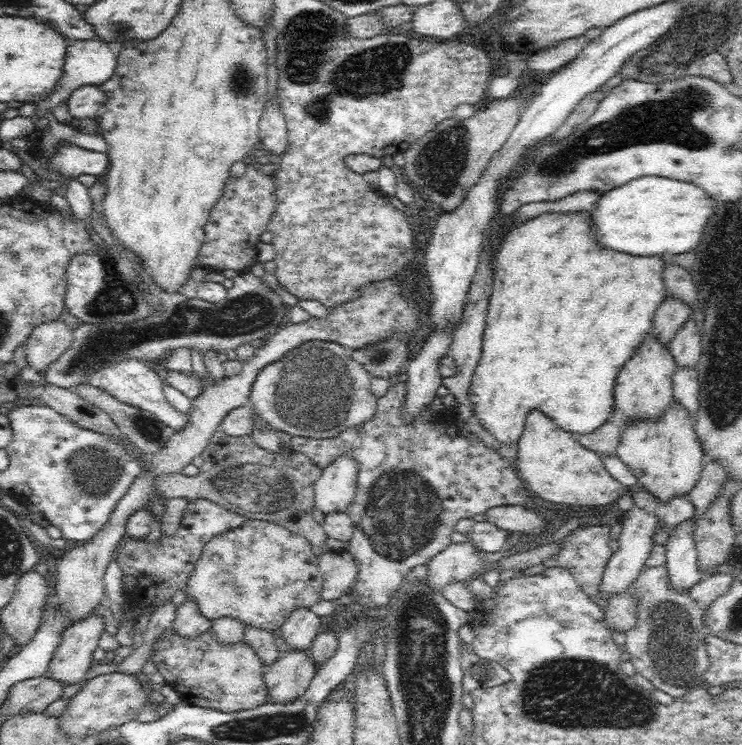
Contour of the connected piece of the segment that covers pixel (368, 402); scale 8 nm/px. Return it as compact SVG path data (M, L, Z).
M312 340L292 348L285 356L266 364L250 392L252 410L276 430L287 432L292 437L313 439L332 438L347 428L369 421L377 407L377 396L371 391L371 374L341 344L327 340Z

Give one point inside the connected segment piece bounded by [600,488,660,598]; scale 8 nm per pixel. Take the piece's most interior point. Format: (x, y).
(639, 525)

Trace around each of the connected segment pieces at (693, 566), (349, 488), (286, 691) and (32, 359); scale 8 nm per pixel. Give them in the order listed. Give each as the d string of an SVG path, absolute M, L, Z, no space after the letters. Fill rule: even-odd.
M694 517L680 522L664 544L669 583L676 592L689 591L706 576L697 565L698 552L693 538L696 520Z
M352 455L337 456L329 466L322 469L321 476L316 480L313 507L320 509L324 517L330 512L346 512L356 497L358 469L358 461Z
M292 649L282 653L263 671L266 699L278 704L294 702L306 692L316 673L309 651Z
M62 319L38 325L26 341L25 356L28 365L36 371L44 371L56 362L70 344L73 330Z

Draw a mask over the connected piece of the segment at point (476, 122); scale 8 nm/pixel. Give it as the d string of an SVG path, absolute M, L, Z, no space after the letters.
M508 96L507 99L498 98L498 100L486 103L484 110L477 110L466 120L456 120L456 118L444 120L434 130L426 133L403 152L405 158L403 169L408 175L410 183L418 186L430 200L441 204L445 212L454 212L462 204L462 200L466 198L465 193L480 180L480 176L486 170L492 156L502 148L510 133L514 131L526 106L527 104L521 97Z

